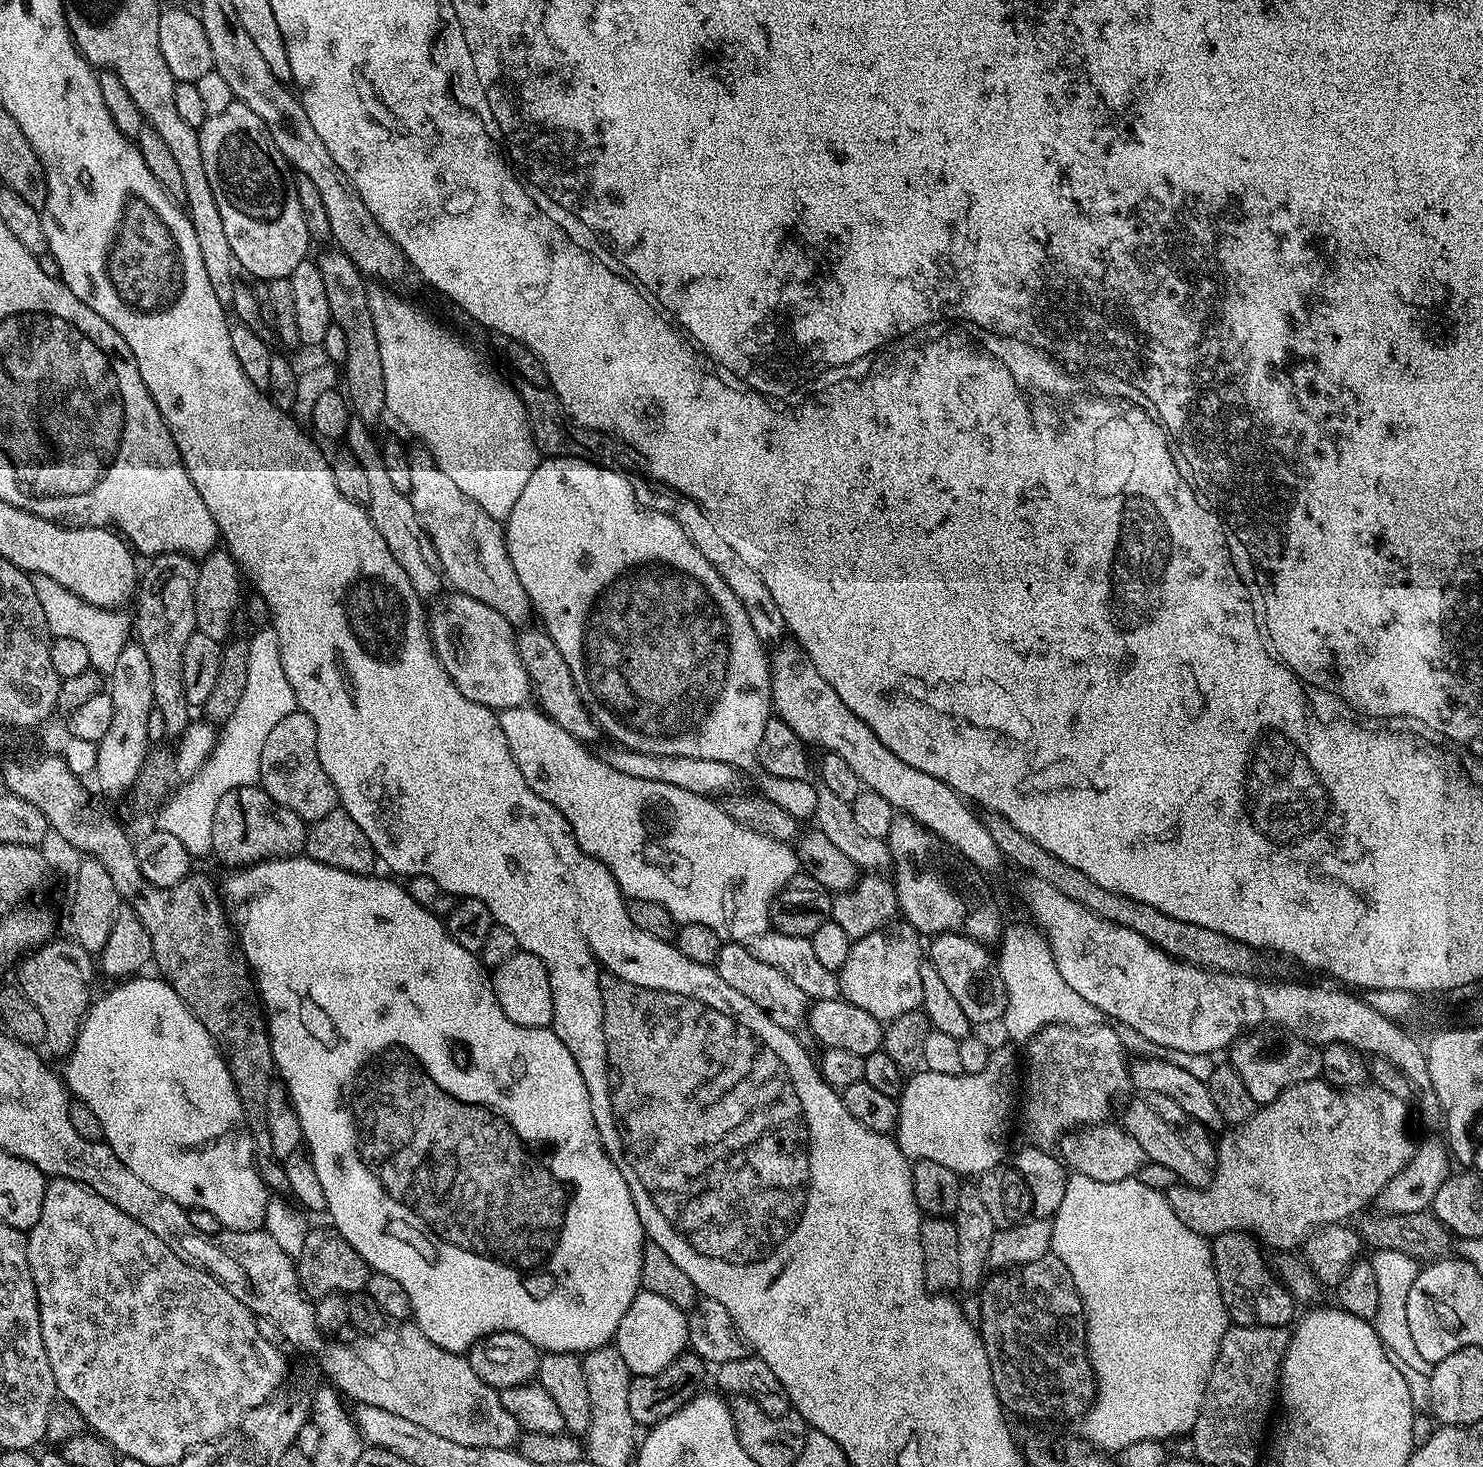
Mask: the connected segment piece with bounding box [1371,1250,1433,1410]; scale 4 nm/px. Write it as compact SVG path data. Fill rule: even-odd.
M1379 1250L1371 1257L1374 1275L1378 1278L1378 1314L1374 1321L1378 1338L1384 1344L1384 1350L1398 1366L1398 1374L1406 1378L1406 1387L1410 1390L1412 1405L1418 1410L1428 1408L1428 1377L1432 1365L1422 1358L1413 1336L1410 1334L1410 1322L1406 1319L1406 1298L1410 1294L1410 1286L1414 1286L1414 1278L1420 1273L1421 1265L1414 1258L1401 1252Z

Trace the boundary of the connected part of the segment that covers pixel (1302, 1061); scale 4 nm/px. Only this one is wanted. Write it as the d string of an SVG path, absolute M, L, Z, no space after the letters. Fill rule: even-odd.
M1280 1030L1249 1031L1233 1043L1230 1055L1232 1068L1238 1070L1246 1090L1250 1090L1250 1098L1254 1098L1258 1106L1274 1102L1274 1098L1278 1098L1278 1094L1282 1094L1290 1086L1315 1080L1322 1073L1320 1048Z

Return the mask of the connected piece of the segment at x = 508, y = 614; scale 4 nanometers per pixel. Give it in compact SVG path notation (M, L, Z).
M420 446L417 449L410 455L412 505L434 546L445 581L455 591L490 606L490 610L498 610L498 614L512 625L527 625L528 615L531 617L534 609L522 582L518 582L518 574L514 574L506 550L504 524L490 518L478 502L462 494L458 485L437 466L427 448Z

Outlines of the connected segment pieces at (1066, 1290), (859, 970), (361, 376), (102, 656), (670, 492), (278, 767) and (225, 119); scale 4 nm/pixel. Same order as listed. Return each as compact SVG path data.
M1049 1254L1038 1258L1034 1262L1026 1262L1025 1264L1016 1265L1014 1268L993 1271L985 1279L978 1295L980 1295L978 1331L982 1342L986 1346L986 1358L990 1358L992 1381L994 1382L994 1390L998 1394L1000 1403L1004 1405L1009 1413L1017 1412L1018 1415L1025 1416L1028 1420L1079 1421L1096 1400L1096 1375L1088 1357L1088 1323L1084 1317L1084 1303L1074 1286L1071 1267L1066 1262L1062 1262L1059 1255Z
M893 922L883 928L874 930L874 934L866 934L866 938L852 941L849 957L838 971L840 978L840 996L854 1006L874 1014L881 1022L898 1018L902 1014L917 1011L922 1005L922 937L907 922Z
M335 246L329 248L329 252L324 252L321 256L317 255L315 262L322 274L332 322L338 326L338 330L342 330L342 335L346 338L342 388L346 393L351 415L361 420L363 424L372 426L380 415L382 417L385 415L388 403L386 378L382 374L382 353L378 351L378 334L374 330L374 318L370 314L369 285L366 283L364 273L358 270L358 266L354 266L354 262L350 262L346 253Z
M50 578L37 579L35 586L38 602L42 602L42 614L46 614L49 633L53 637L74 638L77 642L82 642L90 654L92 668L103 674L111 674L114 666L118 666L118 654L122 654L130 642L129 613L127 616L127 611L124 610L94 606Z
M652 478L647 479L640 481L637 479L634 484L636 495L640 497L644 507L658 510L658 514L666 514L670 518L674 518L674 522L678 522L678 526L682 526L686 538L690 538L690 542L694 542L694 546L698 546L698 551L706 557L706 562L710 562L710 566L714 566L714 570L718 570L722 582L726 582L726 586L730 586L730 590L734 590L734 598L738 598L738 602L742 602L742 610L746 610L746 618L750 618L750 626L754 626L754 634L758 634L761 644L772 646L783 641L786 629L782 610L778 610L774 597L770 595L770 590L766 590L766 582L762 582L758 570L746 566L746 562L742 562L741 556L734 554L734 549L726 546L723 538L718 538L718 530L714 530L714 522L710 522L706 510L698 502L681 496L667 484L659 483Z
M291 712L270 730L262 746L259 787L305 822L326 818L338 807L334 786L326 770L322 770L322 762L318 762L318 730L310 714Z
M234 102L222 110L222 114L209 116L198 129L202 146L202 162L206 166L206 178L210 178L210 190L214 190L214 202L218 202L218 214L222 214L222 226L230 241L232 259L239 263L257 281L271 282L291 276L294 266L309 255L310 239L303 217L302 205L296 193L294 172L286 157L280 153L266 122L250 110L250 106Z

